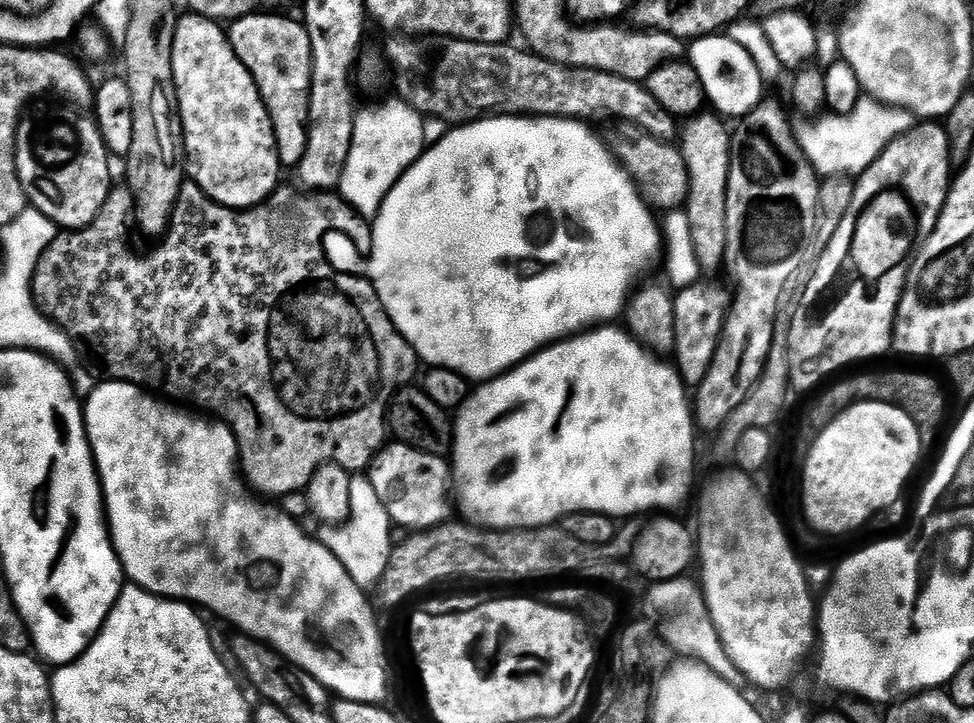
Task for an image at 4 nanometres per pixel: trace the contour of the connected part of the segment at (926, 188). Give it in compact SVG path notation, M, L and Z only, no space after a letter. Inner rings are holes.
M924 122L915 125L907 132L905 139L893 140L884 153L864 171L855 186L853 187L852 201L849 211L859 213L865 211L873 202L889 191L895 184L902 182L903 175L906 173L906 180L910 180L910 194L916 196L916 200L924 202L924 206L917 209L920 222L918 232L922 238L927 238L939 227L941 210L948 200L948 191L951 188L952 173L950 174L950 152L952 144L949 131L936 125L936 122ZM907 146L919 146L922 150L920 156L916 157L911 165L906 165ZM950 151L950 152L949 152Z

